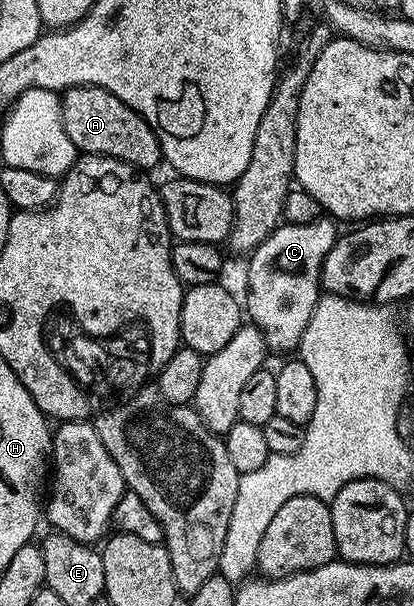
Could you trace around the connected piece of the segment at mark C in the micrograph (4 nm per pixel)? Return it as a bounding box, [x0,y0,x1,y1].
[246,217,338,352]

